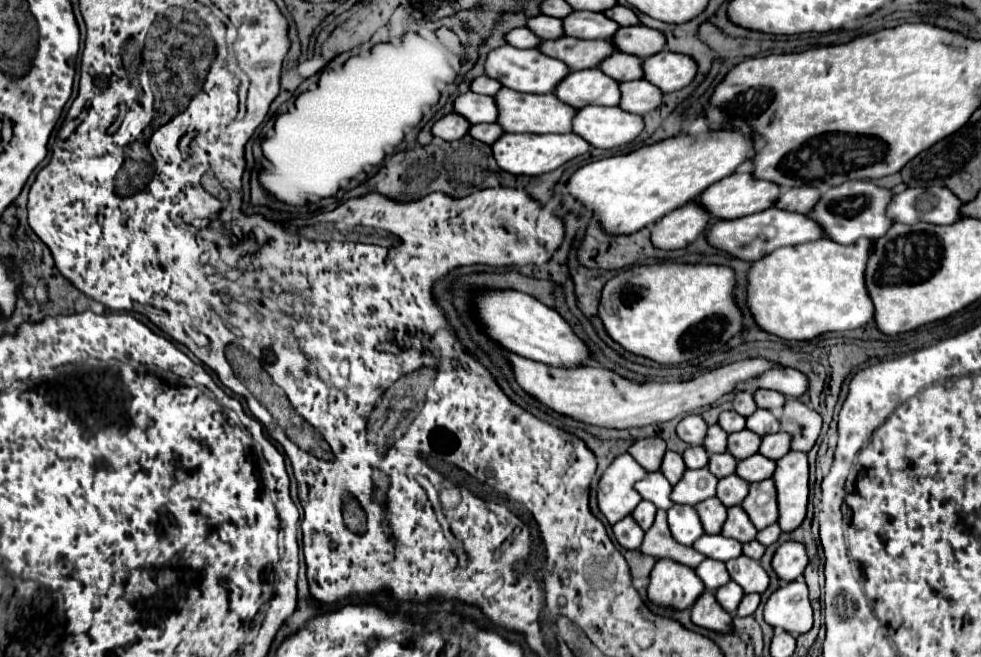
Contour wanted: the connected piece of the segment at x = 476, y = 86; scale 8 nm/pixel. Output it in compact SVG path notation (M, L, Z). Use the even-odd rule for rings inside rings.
M480 76L480 78L472 80L472 84L470 84L470 90L472 90L472 92L476 92L476 94L486 94L486 96L494 96L494 94L496 94L496 92L500 90L500 86L498 86L498 82L494 82L492 78Z

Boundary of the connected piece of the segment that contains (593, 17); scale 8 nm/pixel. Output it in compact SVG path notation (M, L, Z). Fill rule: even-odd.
M574 12L562 20L564 34L585 40L608 40L618 30L616 22L610 22L600 12Z

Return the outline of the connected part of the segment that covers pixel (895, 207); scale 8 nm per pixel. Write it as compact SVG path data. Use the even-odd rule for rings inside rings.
M942 186L906 188L890 200L886 216L894 224L926 222L944 226L960 218L960 206L962 202Z

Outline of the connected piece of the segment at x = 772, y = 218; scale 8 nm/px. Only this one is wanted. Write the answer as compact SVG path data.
M768 208L764 212L750 214L746 218L722 220L722 222L712 224L708 234L706 234L706 242L712 248L730 254L732 258L746 260L746 262L756 262L756 260L768 256L770 252L774 252L776 248L794 246L794 244L802 244L802 242L812 242L812 240L818 240L820 236L822 236L822 232L818 232L816 222L812 222L804 214L794 214L794 212L786 212L786 210Z

